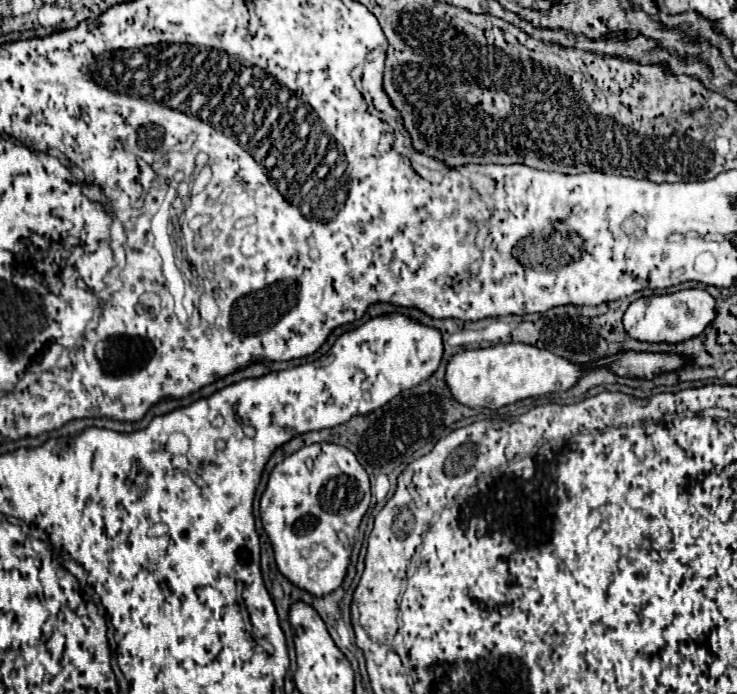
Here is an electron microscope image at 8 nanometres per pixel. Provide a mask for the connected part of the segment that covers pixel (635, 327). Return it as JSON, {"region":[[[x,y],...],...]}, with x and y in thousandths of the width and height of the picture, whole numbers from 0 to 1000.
{"region":[[[936,415],[901,427],[866,429],[852,441],[844,464],[847,464],[847,476],[863,490],[915,496],[947,484],[969,458],[972,458],[972,432],[958,418]]]}

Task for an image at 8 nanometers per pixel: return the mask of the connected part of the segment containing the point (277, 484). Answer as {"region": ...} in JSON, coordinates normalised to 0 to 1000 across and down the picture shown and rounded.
{"region":[[[421,640],[421,643],[412,643],[407,646],[404,651],[399,651],[396,657],[385,660],[380,669],[374,669],[374,674],[369,677],[366,683],[366,692],[364,692],[364,700],[355,712],[355,720],[353,720],[353,749],[355,749],[355,758],[369,781],[369,790],[372,790],[372,801],[374,801],[374,813],[377,813],[377,821],[396,839],[402,841],[404,847],[412,847],[412,850],[421,850],[426,859],[440,859],[440,856],[448,856],[453,853],[467,830],[469,830],[469,818],[472,818],[472,810],[475,810],[475,790],[469,790],[467,784],[480,784],[480,772],[486,767],[486,758],[488,758],[488,749],[491,744],[497,741],[502,729],[502,692],[499,692],[499,683],[497,677],[491,674],[491,669],[483,663],[483,657],[467,646],[467,643],[459,643],[459,640]]]}

